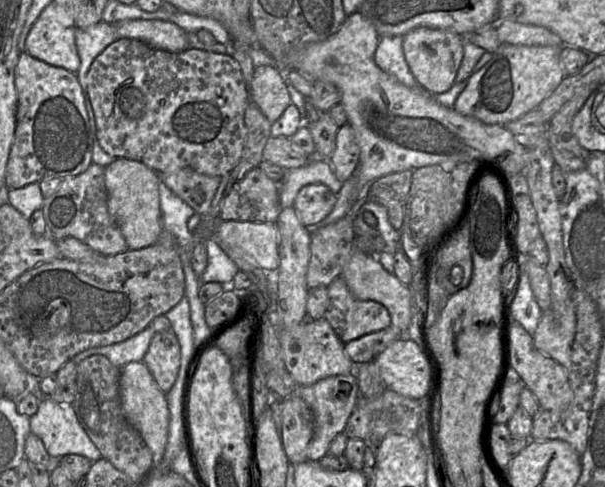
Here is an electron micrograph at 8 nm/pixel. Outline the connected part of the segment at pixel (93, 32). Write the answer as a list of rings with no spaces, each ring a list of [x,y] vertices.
[[[100,20],[87,28],[76,26],[76,47],[80,57],[80,67],[76,73],[83,94],[87,91],[87,72],[94,59],[111,43],[116,41],[114,25]]]

